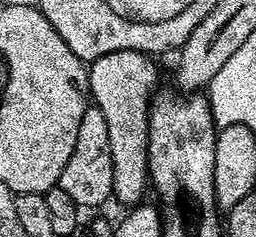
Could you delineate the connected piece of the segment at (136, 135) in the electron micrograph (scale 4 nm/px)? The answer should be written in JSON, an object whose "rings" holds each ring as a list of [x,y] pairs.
{"rings":[[[118,50],[90,63],[87,72],[87,88],[90,101],[105,116],[105,125],[109,132],[109,153],[113,155],[113,188],[114,201],[124,202],[124,207],[131,208],[144,201],[143,193],[149,190],[147,173],[147,149],[149,148],[149,114],[151,103],[156,97],[159,86],[159,70],[155,67],[156,59],[139,50]]]}

